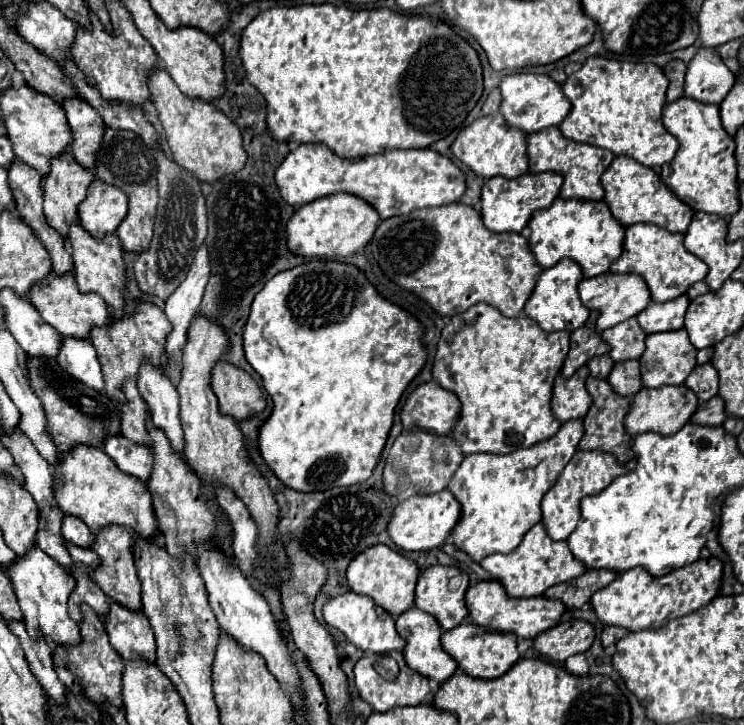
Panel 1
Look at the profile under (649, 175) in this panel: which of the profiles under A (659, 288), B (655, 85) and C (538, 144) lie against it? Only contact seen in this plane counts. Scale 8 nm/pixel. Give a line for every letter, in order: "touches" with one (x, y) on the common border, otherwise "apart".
A: touches (657, 225)
B: touches (637, 161)
C: touches (601, 178)

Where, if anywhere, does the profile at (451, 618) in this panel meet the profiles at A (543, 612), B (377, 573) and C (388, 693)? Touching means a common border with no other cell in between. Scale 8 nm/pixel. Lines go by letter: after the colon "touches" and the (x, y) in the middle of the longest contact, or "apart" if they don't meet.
A: touches (466, 603)
B: touches (415, 588)
C: apart

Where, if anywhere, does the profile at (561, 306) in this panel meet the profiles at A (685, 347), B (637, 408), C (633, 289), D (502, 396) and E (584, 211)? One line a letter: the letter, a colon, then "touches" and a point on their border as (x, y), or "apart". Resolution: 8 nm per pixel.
A: apart
B: apart
C: touches (580, 297)
D: touches (543, 328)
E: touches (572, 260)

